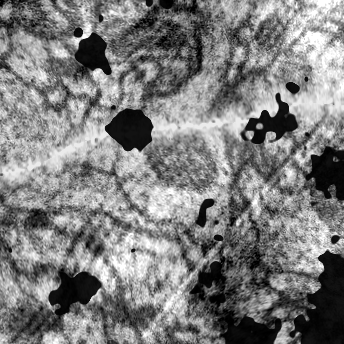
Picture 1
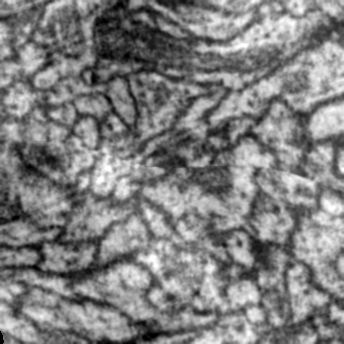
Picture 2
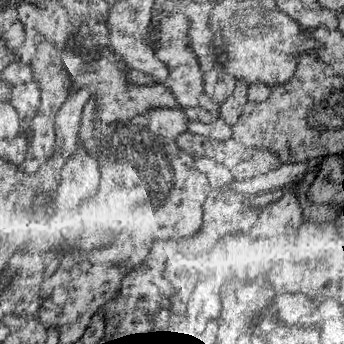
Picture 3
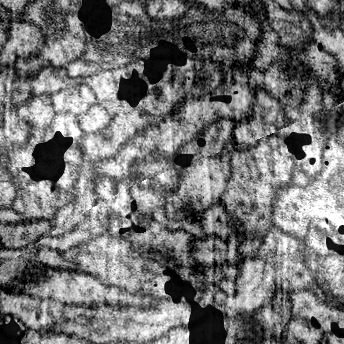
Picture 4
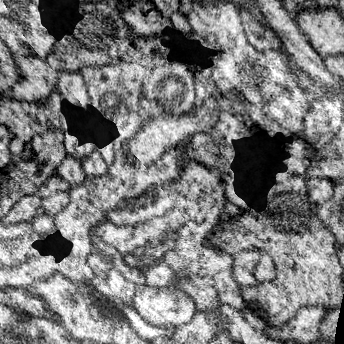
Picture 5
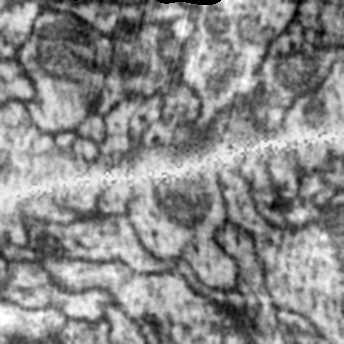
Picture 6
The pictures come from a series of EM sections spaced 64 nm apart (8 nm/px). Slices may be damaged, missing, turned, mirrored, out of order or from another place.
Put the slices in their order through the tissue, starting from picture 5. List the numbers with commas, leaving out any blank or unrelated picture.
5, 4, 2, 1, 6, 3

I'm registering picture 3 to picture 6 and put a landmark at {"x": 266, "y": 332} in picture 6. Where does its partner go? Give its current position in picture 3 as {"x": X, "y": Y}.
{"x": 43, "y": 262}

